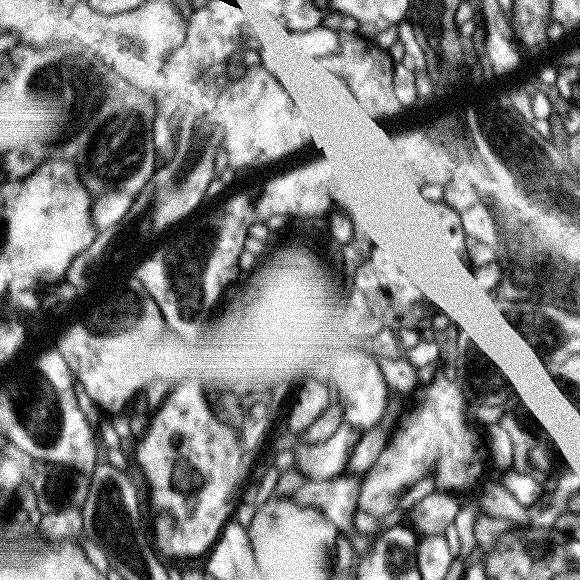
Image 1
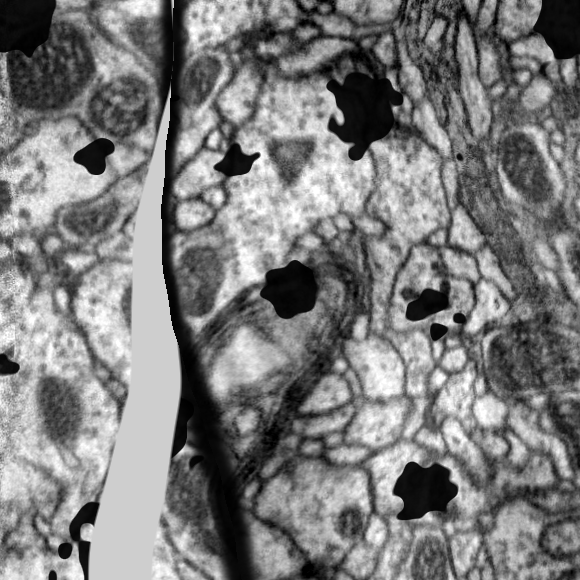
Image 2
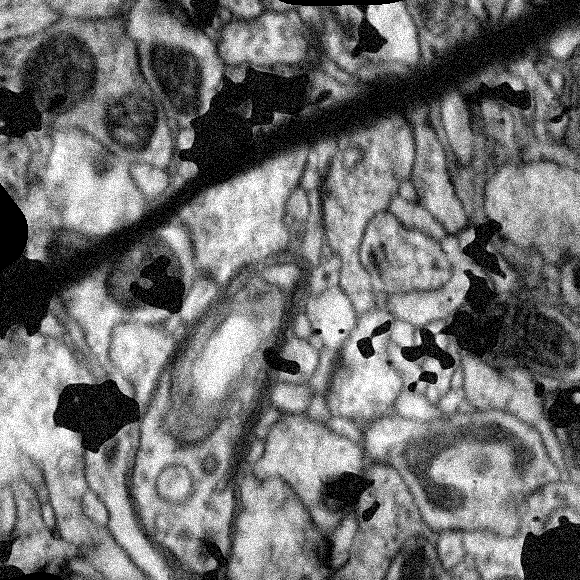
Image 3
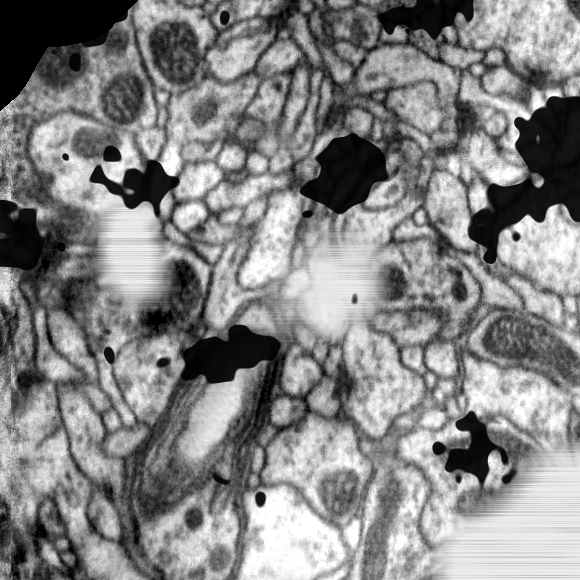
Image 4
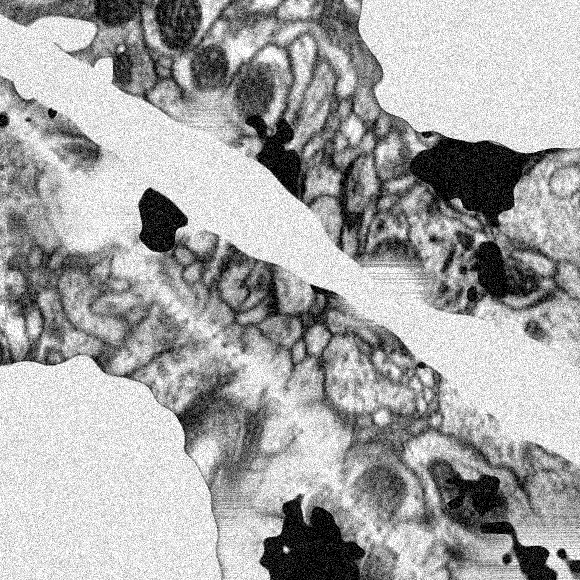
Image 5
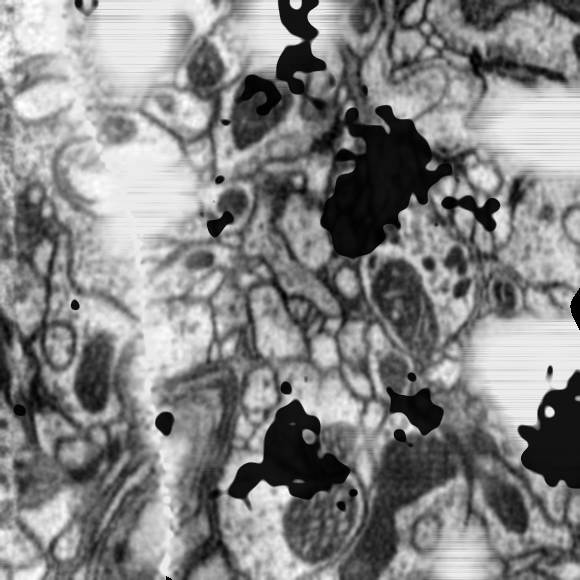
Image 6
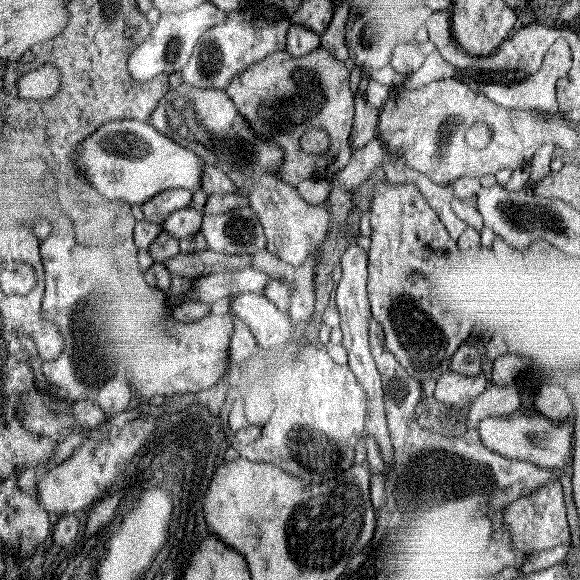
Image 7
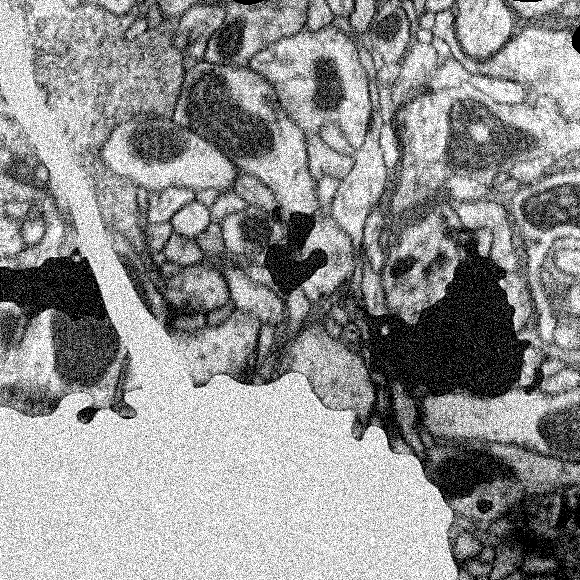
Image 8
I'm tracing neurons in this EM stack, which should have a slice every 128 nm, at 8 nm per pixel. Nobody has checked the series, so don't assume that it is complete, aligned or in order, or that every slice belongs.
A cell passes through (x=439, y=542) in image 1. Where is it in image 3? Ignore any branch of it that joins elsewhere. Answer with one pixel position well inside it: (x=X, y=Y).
(x=451, y=551)

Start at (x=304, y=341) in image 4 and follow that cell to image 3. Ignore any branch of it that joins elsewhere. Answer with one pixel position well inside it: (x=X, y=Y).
(x=304, y=330)

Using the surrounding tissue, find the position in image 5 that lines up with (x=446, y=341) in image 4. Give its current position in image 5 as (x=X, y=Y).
(x=451, y=305)

